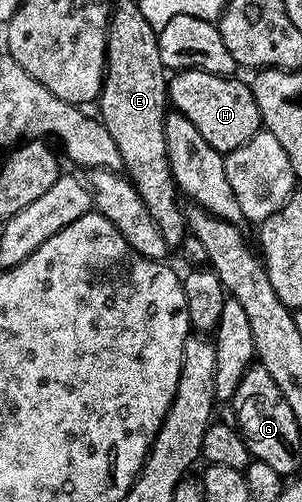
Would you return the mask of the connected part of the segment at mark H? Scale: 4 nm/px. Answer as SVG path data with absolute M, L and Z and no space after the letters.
M198 69L177 71L168 80L168 103L181 115L190 117L190 121L198 125L198 133L221 153L238 149L238 145L250 141L262 127L252 88L240 77L215 75Z

